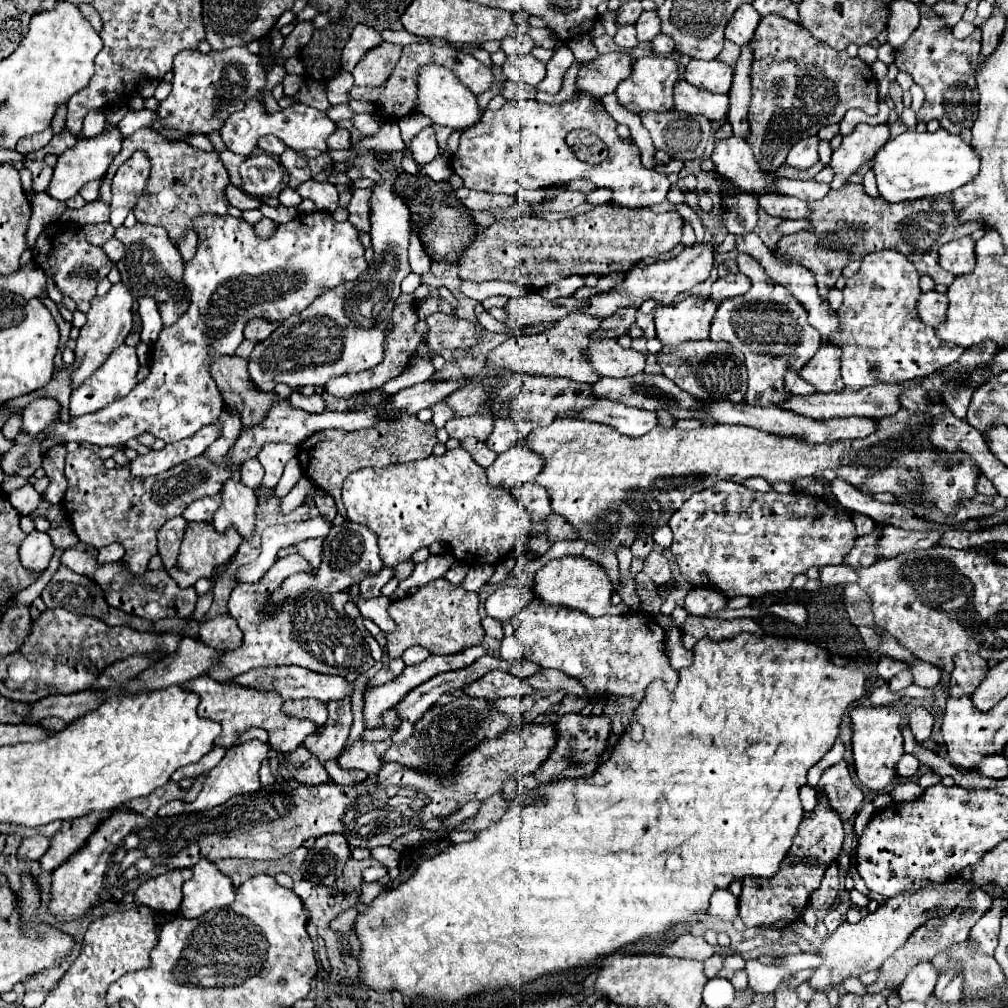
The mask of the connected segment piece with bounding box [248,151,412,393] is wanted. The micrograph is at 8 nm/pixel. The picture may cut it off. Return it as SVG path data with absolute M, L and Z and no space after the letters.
M384 151L374 157L374 161L380 173L370 197L370 239L374 261L368 265L366 275L326 291L308 309L288 317L268 339L256 343L248 361L248 375L256 389L264 393L272 393L278 383L292 389L302 385L326 385L332 377L372 369L384 357L390 313L402 295L400 283L410 273L408 243L412 229L406 203L392 191L398 175L392 165L392 153Z

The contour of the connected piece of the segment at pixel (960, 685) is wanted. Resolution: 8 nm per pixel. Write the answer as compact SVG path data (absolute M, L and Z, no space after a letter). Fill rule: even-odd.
M956 667L950 675L950 695L952 697L972 695L986 673L988 673L988 667L984 667L984 669L978 669L978 667L976 669L960 669L960 667Z

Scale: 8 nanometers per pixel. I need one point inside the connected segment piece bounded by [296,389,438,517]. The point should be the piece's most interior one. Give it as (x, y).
(327, 458)

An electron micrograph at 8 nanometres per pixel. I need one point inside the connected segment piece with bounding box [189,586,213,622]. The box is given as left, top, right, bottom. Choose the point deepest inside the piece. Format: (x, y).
(203, 604)

